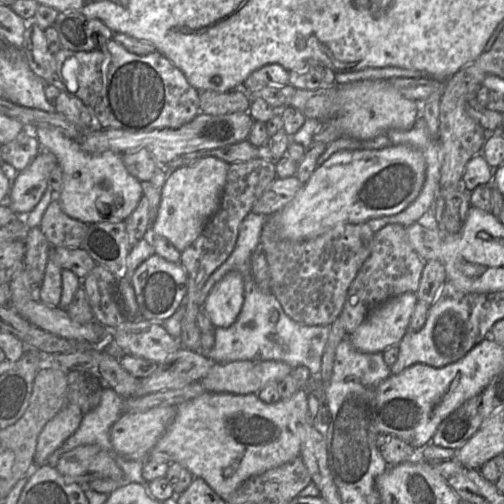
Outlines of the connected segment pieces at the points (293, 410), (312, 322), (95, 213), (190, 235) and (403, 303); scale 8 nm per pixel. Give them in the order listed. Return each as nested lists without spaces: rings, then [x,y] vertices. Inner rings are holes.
[[[206,391],[202,395],[177,405],[173,422],[149,453],[147,459],[179,463],[202,478],[224,501],[247,479],[279,467],[300,456],[304,439],[304,424],[310,418],[307,391],[298,391],[289,399],[276,403],[263,402],[256,393],[238,395]]]
[[[278,212],[268,216],[260,235],[259,249],[265,254],[269,266],[271,293],[294,321],[309,326],[331,325],[340,315],[349,287],[371,253],[375,233],[367,223],[346,223],[312,239],[291,241],[280,237],[279,223]]]
[[[38,127],[33,130],[42,150],[52,152],[62,169],[62,188],[58,193],[61,209],[69,217],[86,224],[124,221],[137,207],[143,196],[141,182],[124,166],[121,153],[105,151],[100,154],[84,152],[78,141],[59,130]]]
[[[203,157],[169,172],[157,217],[151,226],[153,234],[167,238],[179,252],[190,246],[220,206],[228,168],[229,164],[222,159]]]
[[[407,292],[377,306],[349,335],[354,348],[363,353],[383,353],[387,348],[398,345],[408,331],[408,325],[418,301],[415,293]]]

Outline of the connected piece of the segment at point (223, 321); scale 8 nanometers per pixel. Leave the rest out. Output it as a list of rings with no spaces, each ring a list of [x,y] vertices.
[[[232,270],[213,286],[202,307],[215,328],[227,328],[237,320],[243,303],[243,277]]]

